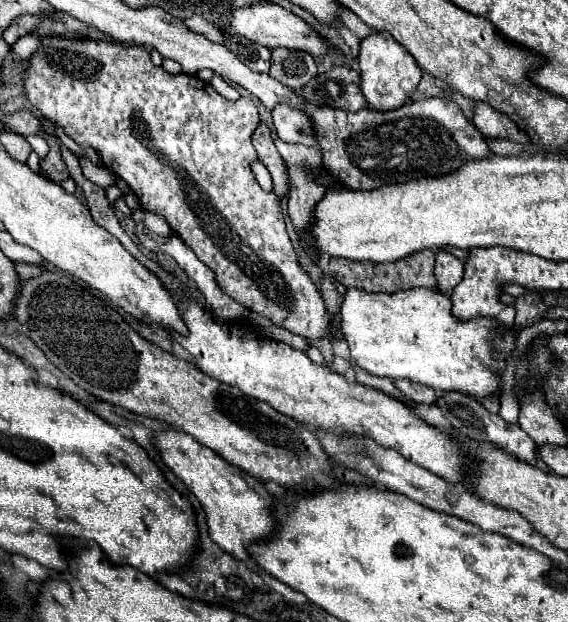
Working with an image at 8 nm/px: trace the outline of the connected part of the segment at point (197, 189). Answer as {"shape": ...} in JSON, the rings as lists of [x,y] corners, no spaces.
{"shape":[[[45,36],[39,50],[31,56],[31,66],[25,74],[25,92],[27,92],[31,106],[37,108],[43,114],[43,118],[47,118],[51,122],[59,122],[63,126],[65,134],[69,138],[73,138],[77,144],[97,150],[105,162],[105,166],[113,174],[117,174],[121,180],[125,180],[127,186],[133,190],[133,194],[139,198],[141,210],[161,214],[169,222],[173,234],[179,236],[195,252],[195,256],[215,272],[217,286],[225,294],[229,294],[235,302],[243,304],[245,308],[249,308],[253,312],[267,316],[273,324],[287,328],[289,332],[299,334],[307,340],[319,340],[319,338],[331,334],[331,318],[327,314],[325,302],[323,302],[319,290],[315,288],[315,284],[311,282],[311,278],[307,276],[307,272],[297,262],[295,248],[285,230],[285,220],[283,220],[283,214],[279,208],[279,198],[273,192],[265,192],[257,184],[257,180],[249,168],[249,162],[257,158],[257,154],[253,152],[251,134],[253,134],[253,128],[257,128],[257,124],[259,124],[259,112],[249,98],[239,98],[237,102],[229,102],[223,96],[219,96],[211,88],[209,82],[203,82],[197,76],[183,74],[183,72],[167,74],[161,66],[153,66],[145,46],[121,46],[121,44],[113,44],[113,42],[95,42],[89,38],[87,40],[63,40],[57,36]]]}

